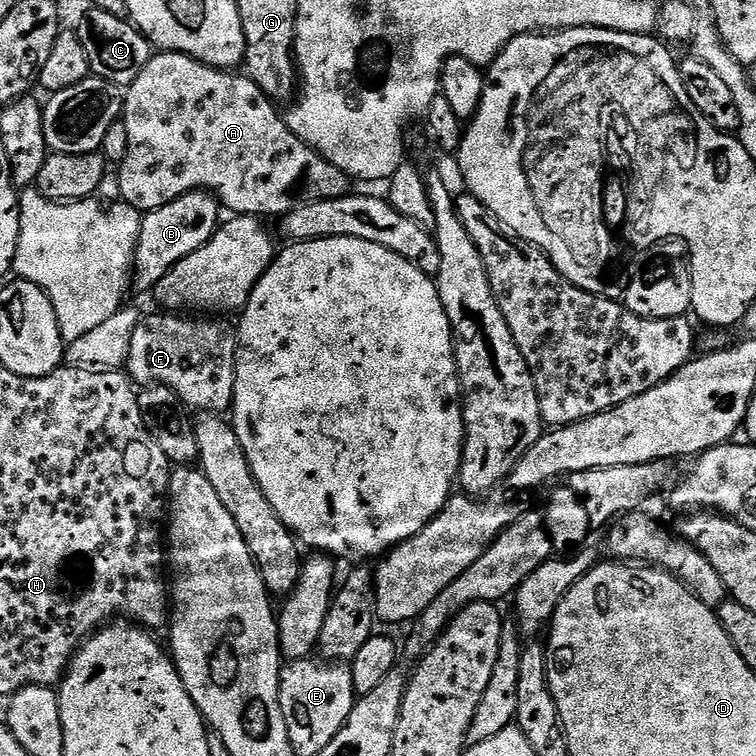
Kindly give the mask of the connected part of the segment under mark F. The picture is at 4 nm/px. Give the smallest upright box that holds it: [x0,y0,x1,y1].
[126,315,237,413]

